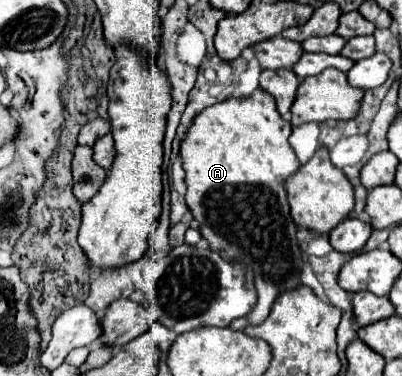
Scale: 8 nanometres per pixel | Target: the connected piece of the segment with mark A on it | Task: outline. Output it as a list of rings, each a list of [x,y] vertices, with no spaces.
[[[255,89],[249,97],[225,99],[223,103],[215,103],[203,109],[189,129],[189,137],[181,145],[181,159],[185,169],[187,193],[185,201],[193,213],[193,219],[199,223],[201,235],[209,241],[213,251],[221,251],[229,259],[241,259],[255,273],[255,289],[257,289],[257,305],[255,309],[235,319],[229,327],[243,331],[247,325],[263,323],[271,311],[273,301],[285,289],[295,289],[301,285],[299,271],[303,265],[303,253],[297,243],[297,225],[289,215],[289,203],[285,193],[285,179],[295,173],[301,163],[295,151],[289,145],[291,123],[281,119],[275,109],[275,99],[263,91]]]

